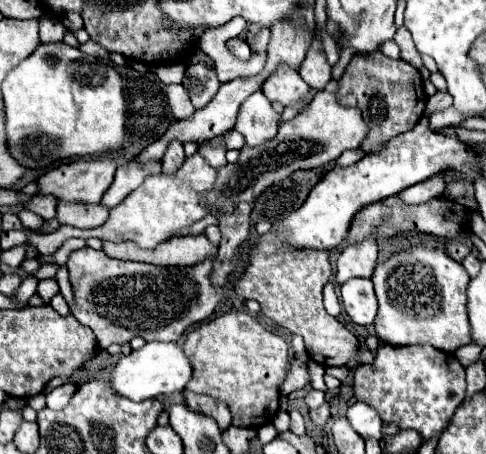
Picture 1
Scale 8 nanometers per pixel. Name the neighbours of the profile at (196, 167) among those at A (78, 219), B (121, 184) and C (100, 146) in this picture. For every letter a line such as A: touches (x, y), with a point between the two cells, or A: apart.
A: touches (87, 228)
B: touches (134, 189)
C: apart

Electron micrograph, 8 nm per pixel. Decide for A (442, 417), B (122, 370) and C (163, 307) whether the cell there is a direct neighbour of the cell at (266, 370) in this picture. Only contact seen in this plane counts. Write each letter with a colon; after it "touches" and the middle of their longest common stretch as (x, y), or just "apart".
A: apart
B: touches (190, 366)
C: touches (201, 322)

